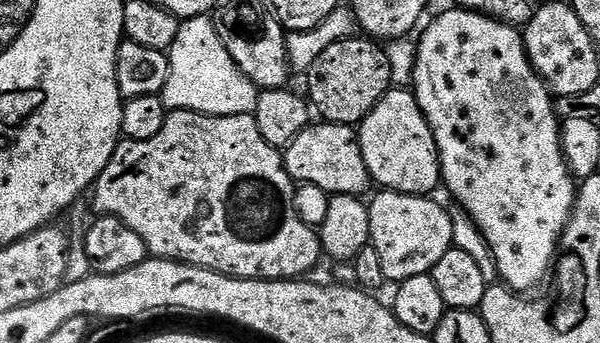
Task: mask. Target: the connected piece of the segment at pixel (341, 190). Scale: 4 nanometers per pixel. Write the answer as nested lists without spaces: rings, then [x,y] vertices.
[[[313,122],[283,152],[284,167],[288,170],[288,176],[297,184],[309,183],[320,191],[325,191],[325,196],[354,195],[363,196],[364,190],[372,183],[372,174],[366,169],[366,157],[362,157],[362,145],[359,134],[347,123]]]

